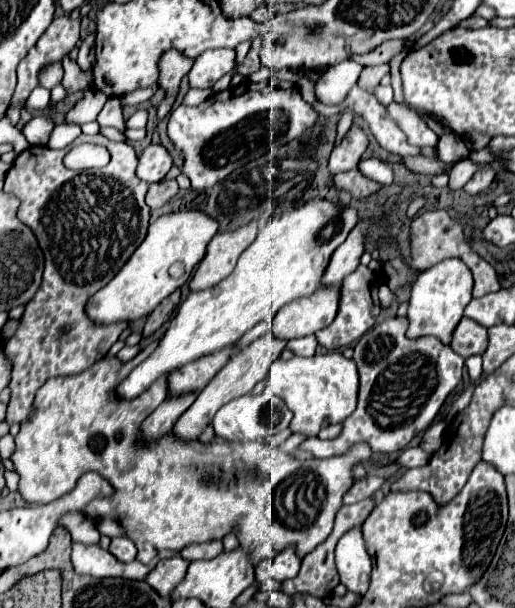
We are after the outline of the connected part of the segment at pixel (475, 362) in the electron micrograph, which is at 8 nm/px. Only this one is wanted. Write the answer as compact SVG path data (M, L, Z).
M471 356L465 360L465 366L469 370L471 380L477 380L481 376L481 356Z

